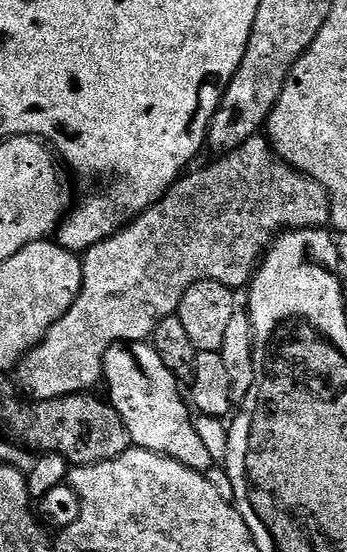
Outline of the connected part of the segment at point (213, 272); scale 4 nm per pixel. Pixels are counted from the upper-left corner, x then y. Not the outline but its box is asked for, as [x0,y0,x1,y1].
[16,134,331,401]

